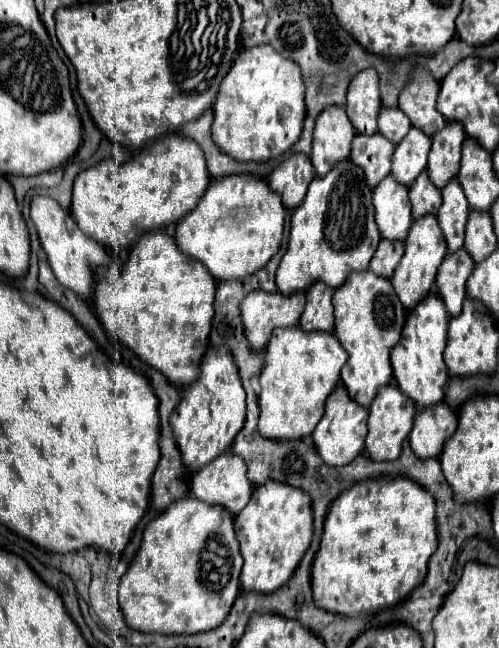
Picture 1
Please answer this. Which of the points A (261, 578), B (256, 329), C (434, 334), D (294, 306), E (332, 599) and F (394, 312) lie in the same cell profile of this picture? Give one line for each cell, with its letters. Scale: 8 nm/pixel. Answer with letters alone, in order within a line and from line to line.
A
B D
C
E
F

